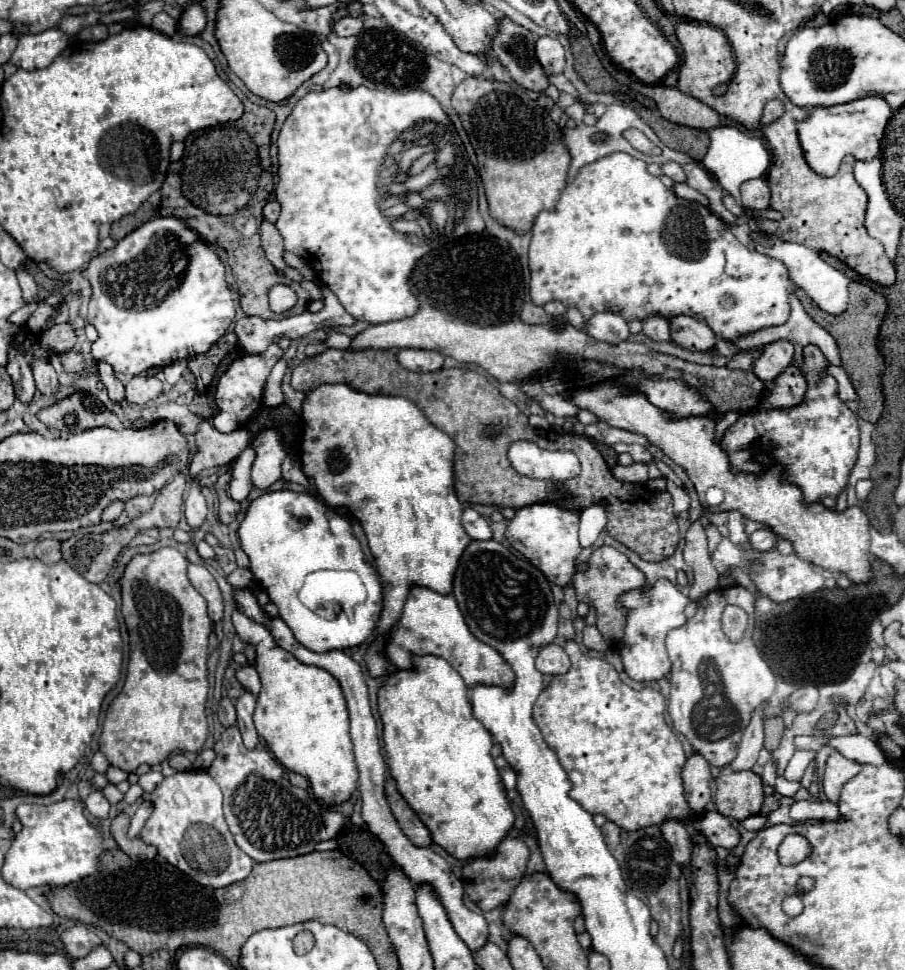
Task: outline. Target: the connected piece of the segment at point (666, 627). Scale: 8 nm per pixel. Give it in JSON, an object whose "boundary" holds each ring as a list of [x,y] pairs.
{"boundary":[[[659,579],[653,585],[645,585],[641,589],[633,589],[629,593],[623,593],[619,597],[619,605],[627,611],[627,623],[625,623],[625,633],[617,641],[615,649],[619,651],[625,673],[635,679],[635,681],[659,681],[669,675],[671,671],[671,661],[667,657],[665,649],[665,635],[675,629],[685,625],[685,615],[683,609],[689,603],[689,599],[679,591],[677,585],[673,585],[667,579]]]}

